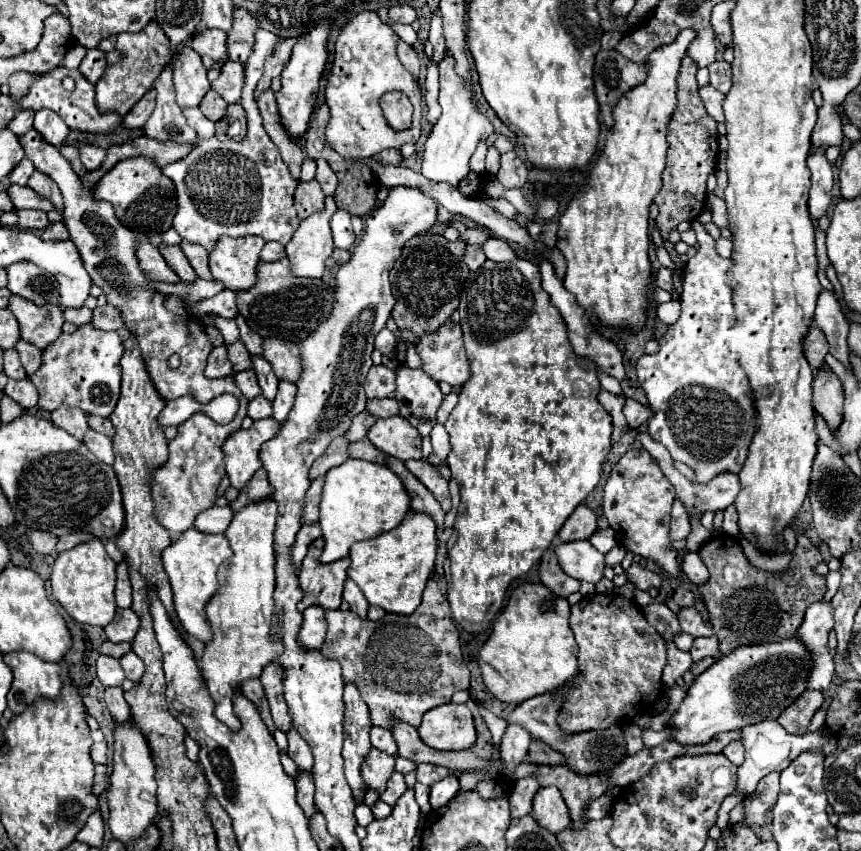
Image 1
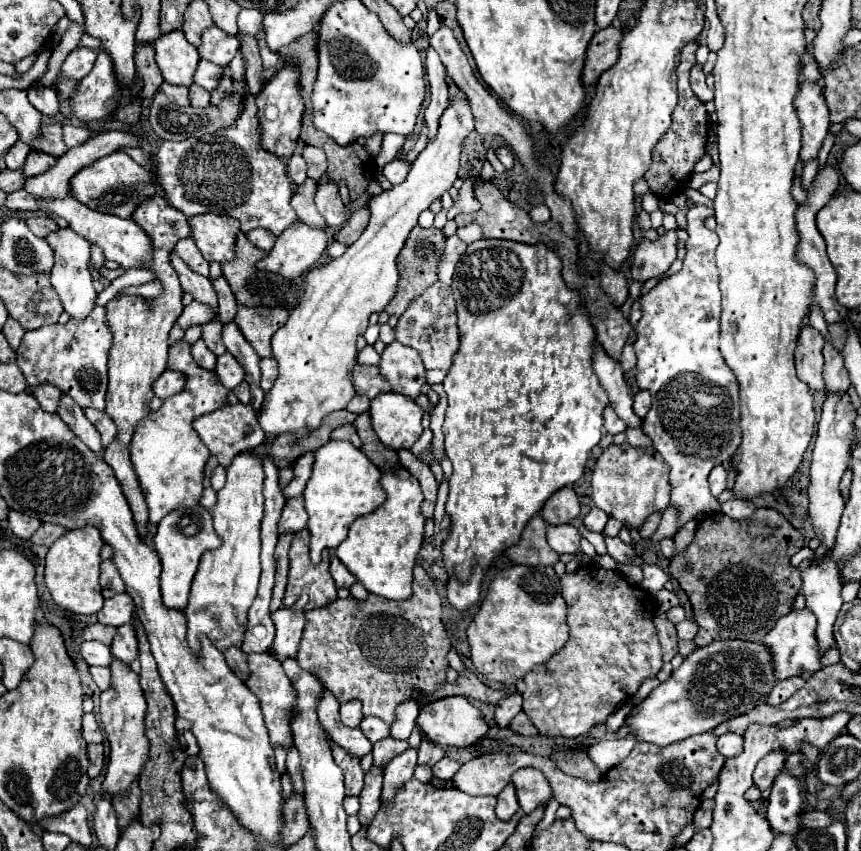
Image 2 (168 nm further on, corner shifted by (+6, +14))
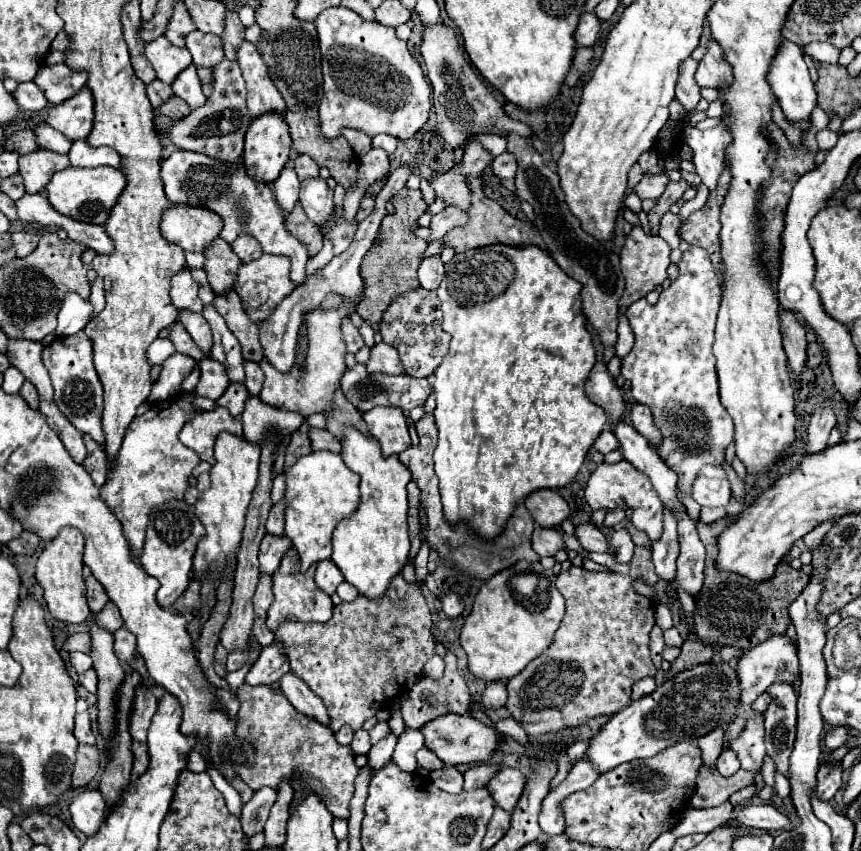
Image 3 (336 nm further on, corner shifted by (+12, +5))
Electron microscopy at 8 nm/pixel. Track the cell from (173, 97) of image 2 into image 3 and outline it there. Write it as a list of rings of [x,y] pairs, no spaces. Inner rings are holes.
[[[152,81],[150,85],[146,85],[146,93],[148,93],[148,99],[152,103],[152,107],[160,107],[162,103],[166,103],[166,99],[170,99],[174,95],[172,87],[162,83],[162,81]]]

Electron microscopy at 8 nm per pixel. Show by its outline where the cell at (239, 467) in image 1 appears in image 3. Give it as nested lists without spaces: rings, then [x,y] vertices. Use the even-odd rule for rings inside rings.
[[[216,407],[214,411],[198,413],[188,421],[180,431],[180,441],[194,449],[202,461],[214,465],[214,443],[222,431],[242,437],[242,423],[240,417],[232,417],[230,411]]]

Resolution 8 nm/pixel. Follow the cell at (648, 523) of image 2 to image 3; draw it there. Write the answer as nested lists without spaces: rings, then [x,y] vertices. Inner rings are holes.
[[[624,527],[614,531],[614,535],[610,537],[610,547],[612,547],[612,553],[616,557],[618,563],[628,563],[632,557],[634,557],[634,541],[630,537],[630,531],[626,531]]]

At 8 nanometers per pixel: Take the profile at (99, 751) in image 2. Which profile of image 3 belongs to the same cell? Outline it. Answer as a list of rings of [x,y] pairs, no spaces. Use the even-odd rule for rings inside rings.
[[[80,745],[76,753],[76,767],[72,775],[72,787],[86,787],[98,773],[98,749],[94,745]]]

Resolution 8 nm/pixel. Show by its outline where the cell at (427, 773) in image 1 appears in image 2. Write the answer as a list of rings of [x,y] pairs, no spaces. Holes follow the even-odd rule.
[[[422,740],[420,748],[418,748],[418,764],[430,764],[434,766],[438,760],[442,760],[446,756],[444,748],[438,744],[432,744],[430,740]]]

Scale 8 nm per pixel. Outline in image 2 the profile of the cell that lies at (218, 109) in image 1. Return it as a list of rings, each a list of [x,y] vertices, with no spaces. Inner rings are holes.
[[[192,84],[188,90],[190,90],[190,106],[200,108],[200,106],[208,106],[210,104],[210,92],[200,90],[200,86],[196,86],[196,84]]]

